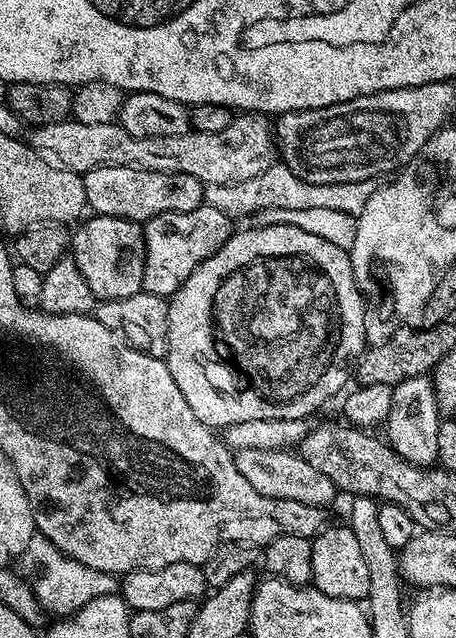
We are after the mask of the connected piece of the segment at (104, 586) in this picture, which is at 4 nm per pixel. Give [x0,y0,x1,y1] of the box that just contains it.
[19,534,119,614]

